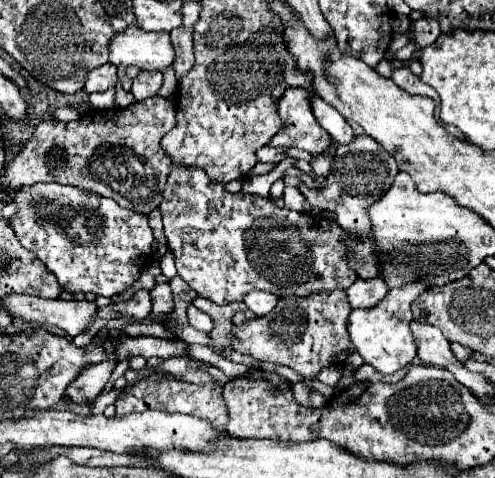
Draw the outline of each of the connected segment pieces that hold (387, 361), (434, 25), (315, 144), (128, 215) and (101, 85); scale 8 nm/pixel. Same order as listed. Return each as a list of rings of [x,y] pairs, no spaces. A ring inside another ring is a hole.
[[[408,282],[404,286],[392,288],[384,296],[384,300],[378,302],[378,306],[350,312],[350,324],[348,324],[350,340],[366,364],[374,366],[382,374],[392,374],[396,370],[402,370],[404,366],[408,366],[414,360],[416,344],[414,344],[414,338],[412,338],[412,332],[408,326],[408,322],[412,320],[410,304],[424,290],[430,290],[428,282]]]
[[[434,18],[410,20],[410,32],[414,34],[416,46],[424,48],[424,46],[430,46],[440,36],[440,24]]]
[[[288,88],[276,104],[276,112],[282,120],[280,132],[268,142],[268,146],[280,148],[300,148],[310,154],[320,154],[332,138],[328,132],[316,122],[310,106],[308,106],[308,90],[306,88]]]
[[[34,184],[22,186],[14,192],[12,202],[18,212],[12,216],[10,226],[14,228],[18,240],[26,250],[34,252],[36,258],[58,278],[60,286],[72,294],[96,294],[96,296],[112,296],[130,288],[142,274],[142,270],[152,262],[152,228],[148,226],[148,218],[140,212],[116,206],[110,198],[100,198],[98,194],[88,194],[76,186],[64,184]]]
[[[102,64],[88,72],[84,90],[92,94],[92,92],[104,92],[112,86],[116,86],[116,68],[112,64]]]

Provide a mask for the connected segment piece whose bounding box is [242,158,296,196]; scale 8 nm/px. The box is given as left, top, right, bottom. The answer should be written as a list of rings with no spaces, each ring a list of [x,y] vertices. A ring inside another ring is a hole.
[[[284,158],[282,162],[278,162],[278,166],[276,166],[272,172],[268,172],[268,174],[264,174],[264,176],[252,176],[252,178],[246,178],[242,190],[248,192],[248,194],[268,196],[270,186],[272,186],[276,180],[284,178],[284,172],[286,172],[288,168],[292,168],[294,162],[296,162],[294,158]]]

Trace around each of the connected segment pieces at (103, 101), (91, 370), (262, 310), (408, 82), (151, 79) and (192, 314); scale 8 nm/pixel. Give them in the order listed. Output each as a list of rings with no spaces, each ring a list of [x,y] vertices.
[[[114,88],[104,92],[104,94],[92,94],[90,96],[90,104],[100,108],[100,110],[116,110],[116,104],[114,104]]]
[[[114,360],[84,366],[80,374],[68,384],[66,398],[74,404],[92,404],[96,396],[102,392],[102,388],[106,386],[114,366],[116,366]]]
[[[258,290],[246,294],[246,298],[244,298],[244,304],[248,306],[248,310],[250,310],[254,316],[266,316],[268,312],[274,310],[276,302],[278,302],[278,298],[276,298],[274,294],[258,292]]]
[[[402,66],[402,68],[396,68],[392,72],[392,80],[402,88],[406,90],[408,94],[424,94],[424,96],[438,96],[434,88],[426,86],[424,82],[420,82],[420,78],[416,74],[410,72],[410,68]]]
[[[140,72],[132,82],[132,94],[136,102],[144,102],[146,98],[154,98],[162,86],[162,72]]]
[[[190,304],[190,308],[188,308],[188,318],[190,318],[190,326],[194,326],[196,330],[210,332],[210,330],[214,328],[214,320],[212,320],[208,314],[204,314],[204,312],[200,312],[198,308],[194,308],[192,304]]]

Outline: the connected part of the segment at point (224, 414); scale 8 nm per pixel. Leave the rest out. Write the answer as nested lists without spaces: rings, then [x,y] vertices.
[[[154,370],[148,378],[142,378],[138,382],[128,382],[114,406],[117,416],[132,414],[132,412],[144,412],[148,408],[154,408],[154,410],[164,410],[164,412],[184,412],[184,414],[192,414],[198,418],[206,418],[212,424],[216,424],[216,428],[220,428],[220,430],[224,430],[228,424],[228,408],[224,404],[222,386],[212,384],[212,382],[198,384],[198,386],[188,384],[188,382],[172,378],[164,370]]]

